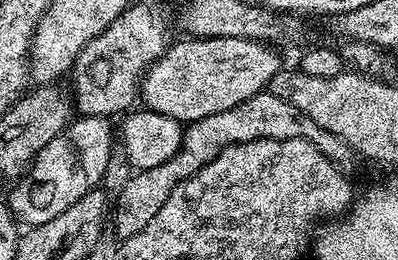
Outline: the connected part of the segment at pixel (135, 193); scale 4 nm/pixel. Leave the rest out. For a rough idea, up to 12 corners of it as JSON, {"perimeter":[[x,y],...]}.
{"perimeter":[[265,89],[184,127],[170,161],[136,171],[114,197],[121,240],[142,233],[166,197],[222,149],[305,139],[331,163],[342,139]]}

